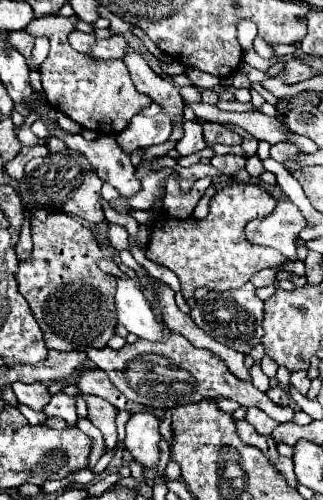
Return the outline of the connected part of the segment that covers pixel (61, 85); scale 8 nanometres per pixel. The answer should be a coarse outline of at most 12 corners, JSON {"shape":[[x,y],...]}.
{"shape":[[79,16],[33,18],[49,38],[47,102],[83,128],[119,134],[149,106],[123,60],[71,48]]}

